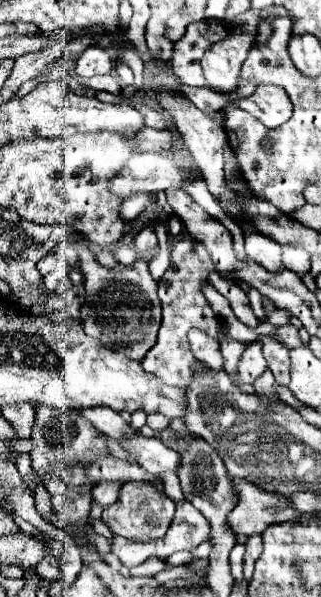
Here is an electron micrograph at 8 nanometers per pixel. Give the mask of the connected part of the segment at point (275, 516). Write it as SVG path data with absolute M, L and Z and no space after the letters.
M233 478L233 482L241 494L237 508L229 514L229 524L235 534L263 534L271 524L283 524L287 520L301 518L291 506L291 500L287 500L283 494L265 492L239 478Z

